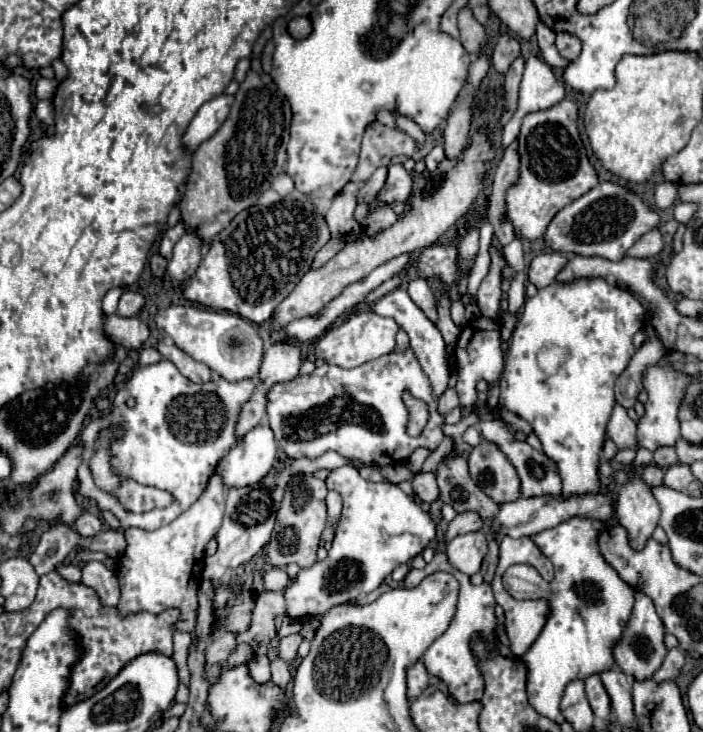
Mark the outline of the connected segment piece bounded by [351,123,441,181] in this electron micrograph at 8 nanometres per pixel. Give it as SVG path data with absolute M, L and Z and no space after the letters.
M373 123L363 135L359 163L351 175L351 181L367 181L375 169L387 165L395 155L413 157L415 161L423 159L437 143L441 143L441 129L427 137L423 149L417 149L415 141L401 129L389 129L381 123Z

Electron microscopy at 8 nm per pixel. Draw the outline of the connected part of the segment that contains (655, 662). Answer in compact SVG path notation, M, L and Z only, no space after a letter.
M635 593L635 605L633 605L629 625L613 651L617 665L625 673L631 673L635 679L651 677L661 667L661 663L667 655L667 647L663 643L663 637L665 637L663 621L657 617L657 611L653 609L653 601L649 601L649 597L645 597L645 593Z

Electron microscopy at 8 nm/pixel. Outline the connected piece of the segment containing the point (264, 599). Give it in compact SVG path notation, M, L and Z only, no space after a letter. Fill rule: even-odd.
M281 591L277 593L261 593L257 597L255 615L253 615L253 627L239 635L239 643L249 643L255 651L255 655L263 655L267 651L267 645L273 637L277 637L275 631L275 617L285 615L287 605Z

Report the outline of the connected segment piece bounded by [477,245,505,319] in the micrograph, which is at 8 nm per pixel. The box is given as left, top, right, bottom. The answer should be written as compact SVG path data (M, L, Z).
M495 245L489 247L489 255L491 255L491 267L489 267L487 277L481 281L479 291L477 291L477 303L479 303L479 309L485 317L499 319L499 315L501 315L501 311L499 311L501 269L505 267L505 257Z

